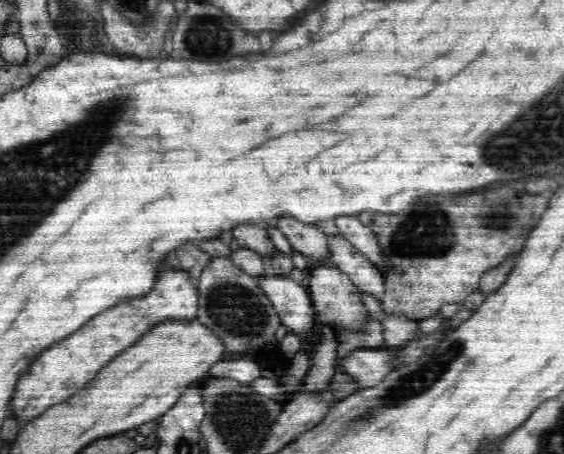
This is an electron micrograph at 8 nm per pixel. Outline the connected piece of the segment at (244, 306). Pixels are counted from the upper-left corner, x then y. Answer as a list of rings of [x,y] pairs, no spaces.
[[[214,257],[202,269],[197,282],[198,315],[196,321],[213,331],[225,345],[225,352],[245,352],[245,349],[271,345],[275,331],[282,325],[271,300],[259,286],[258,277],[245,273],[228,257]]]

